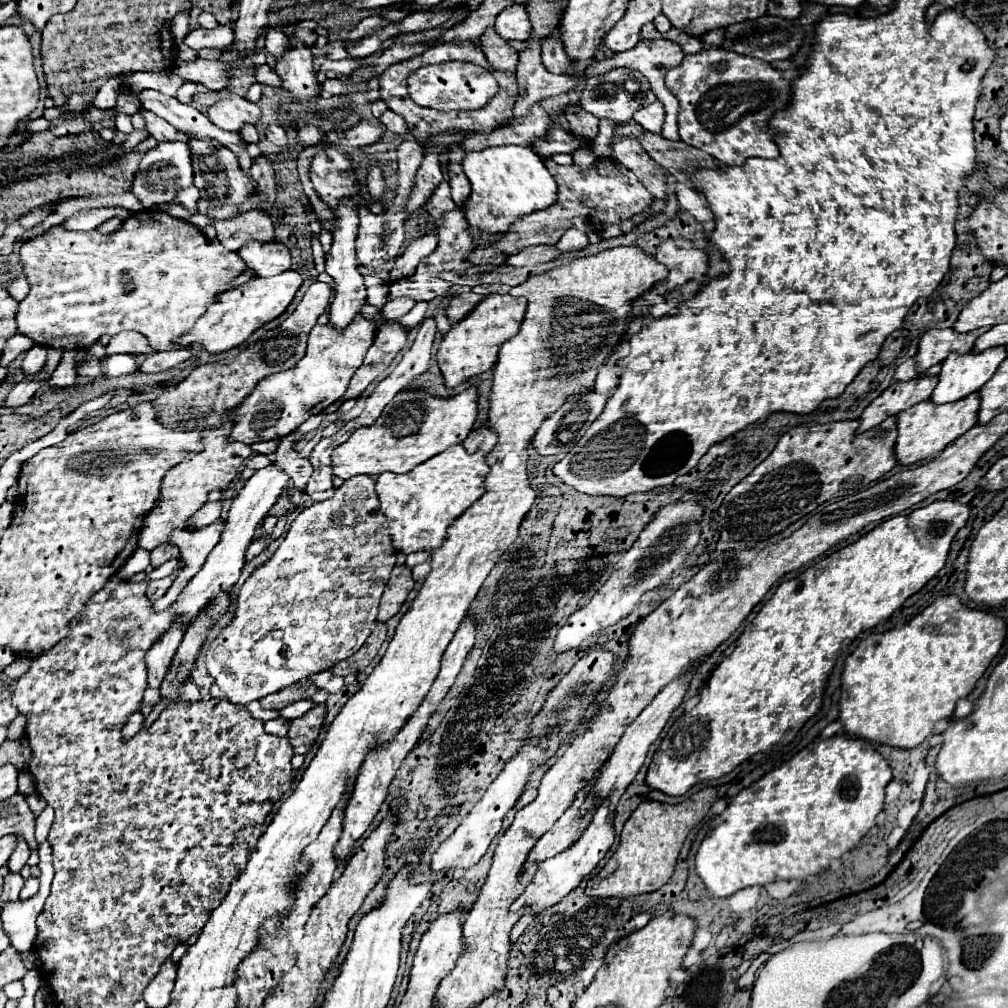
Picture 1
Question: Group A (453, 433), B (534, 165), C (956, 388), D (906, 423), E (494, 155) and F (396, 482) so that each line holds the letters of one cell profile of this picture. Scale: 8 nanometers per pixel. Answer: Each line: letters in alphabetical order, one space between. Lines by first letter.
A
B E
C
D
F

